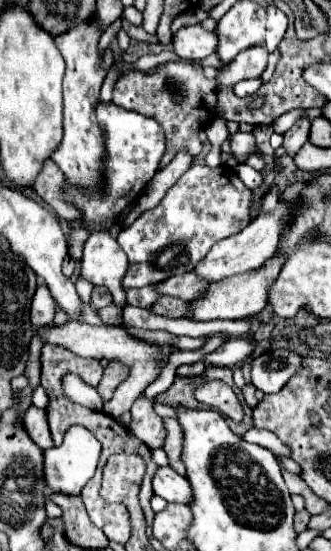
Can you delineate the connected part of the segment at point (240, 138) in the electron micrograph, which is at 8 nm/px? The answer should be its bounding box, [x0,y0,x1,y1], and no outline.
[230,132,260,164]

